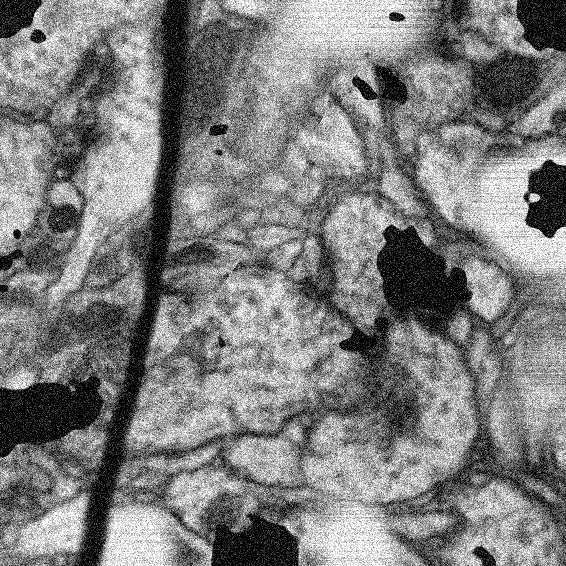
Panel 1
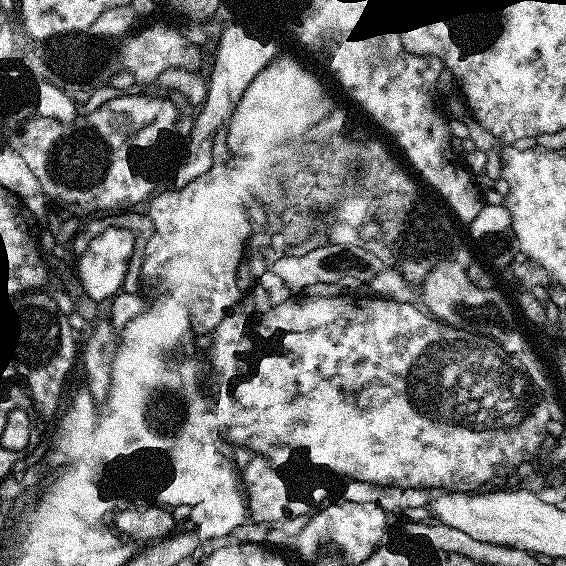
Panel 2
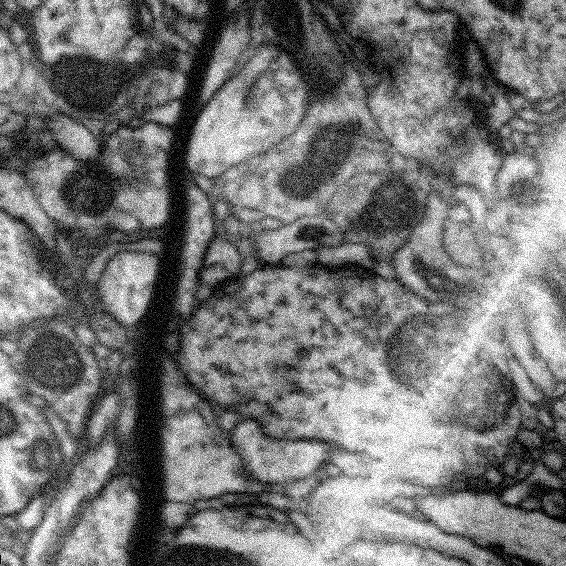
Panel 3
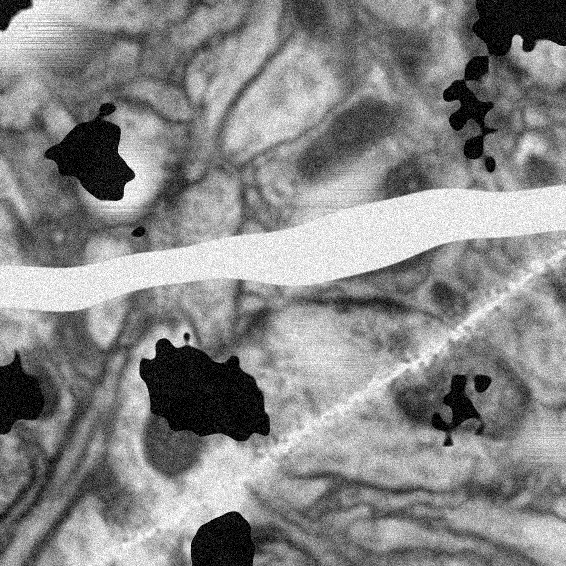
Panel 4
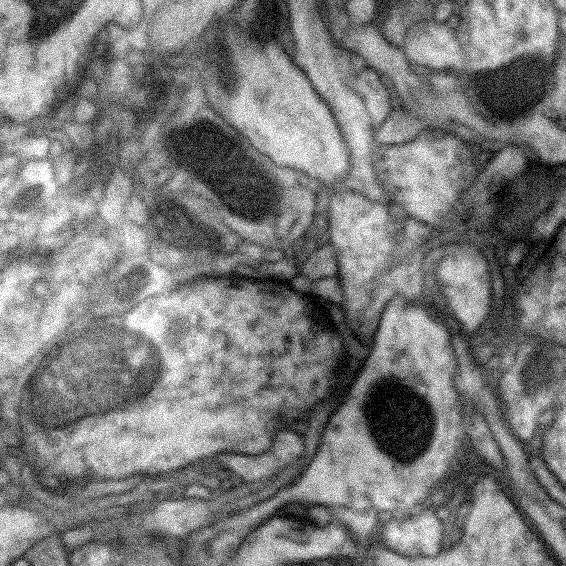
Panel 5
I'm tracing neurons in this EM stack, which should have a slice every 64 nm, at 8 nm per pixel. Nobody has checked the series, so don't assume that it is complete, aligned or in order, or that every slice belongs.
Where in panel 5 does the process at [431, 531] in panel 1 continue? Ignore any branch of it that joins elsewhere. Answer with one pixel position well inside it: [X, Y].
[420, 536]

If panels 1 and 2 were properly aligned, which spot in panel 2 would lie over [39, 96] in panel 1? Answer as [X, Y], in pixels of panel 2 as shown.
[508, 120]

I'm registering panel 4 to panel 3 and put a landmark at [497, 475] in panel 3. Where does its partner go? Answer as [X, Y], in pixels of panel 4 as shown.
[509, 477]

